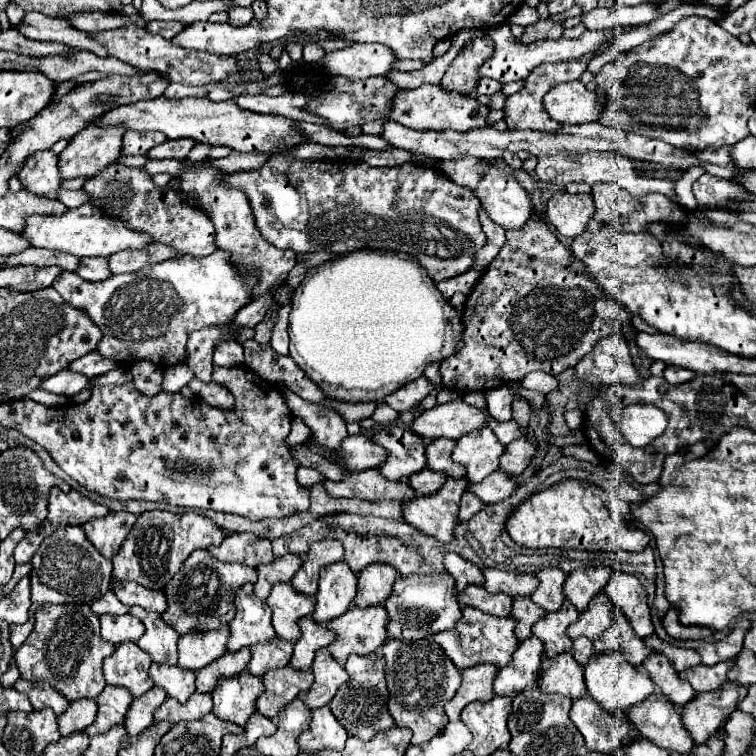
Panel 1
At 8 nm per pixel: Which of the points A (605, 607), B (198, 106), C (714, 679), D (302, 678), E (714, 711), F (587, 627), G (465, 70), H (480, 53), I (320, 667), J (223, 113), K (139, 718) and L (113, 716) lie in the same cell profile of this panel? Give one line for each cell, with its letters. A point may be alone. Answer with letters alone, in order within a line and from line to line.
A F
B J
C
D
E
G H
I
K
L

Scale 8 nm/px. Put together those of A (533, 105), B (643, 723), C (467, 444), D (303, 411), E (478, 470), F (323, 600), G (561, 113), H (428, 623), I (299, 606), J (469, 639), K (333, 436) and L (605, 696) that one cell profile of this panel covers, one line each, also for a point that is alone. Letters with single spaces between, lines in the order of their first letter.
A
B
C E
D K
F
G
H
I
J
L

